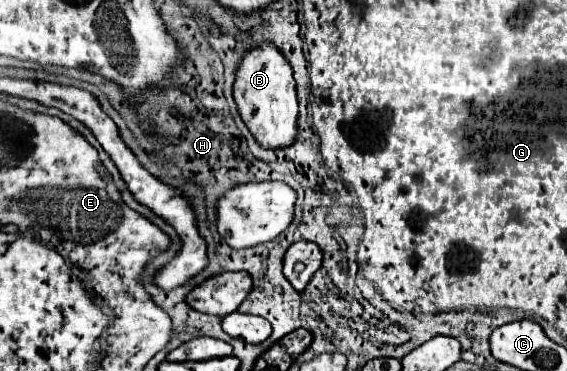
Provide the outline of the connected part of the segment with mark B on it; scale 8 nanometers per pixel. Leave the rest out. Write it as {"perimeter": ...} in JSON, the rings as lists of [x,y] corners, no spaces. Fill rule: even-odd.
{"perimeter":[[[273,45],[253,47],[241,61],[237,69],[237,79],[233,87],[233,97],[239,107],[243,123],[249,127],[253,137],[263,149],[287,149],[297,141],[297,93],[293,69],[285,57]]]}

